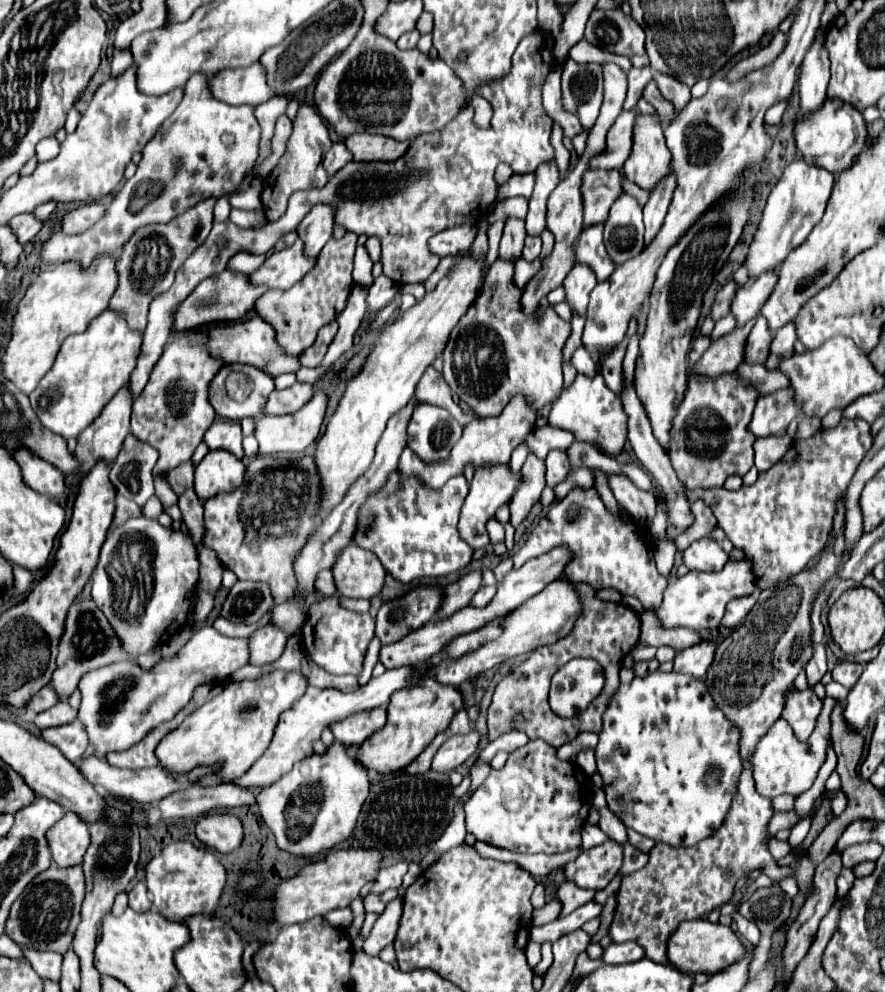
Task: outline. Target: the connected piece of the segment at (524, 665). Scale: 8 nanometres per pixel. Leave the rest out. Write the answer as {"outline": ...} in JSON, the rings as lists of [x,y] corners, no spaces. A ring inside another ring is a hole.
{"outline":[[[575,584],[575,588],[583,600],[583,614],[579,616],[573,632],[569,636],[557,640],[551,646],[541,646],[541,648],[533,650],[533,654],[525,662],[521,662],[509,676],[505,676],[497,684],[495,694],[493,694],[493,702],[489,706],[489,732],[487,732],[489,740],[495,740],[497,736],[501,736],[509,730],[521,730],[531,740],[541,738],[547,744],[559,748],[571,740],[573,732],[577,734],[583,726],[581,720],[567,720],[567,718],[557,716],[549,708],[549,702],[547,702],[551,676],[563,664],[567,664],[571,658],[595,658],[595,660],[603,662],[603,670],[605,670],[605,678],[607,678],[603,696],[593,700],[589,704],[589,708],[585,710],[585,730],[595,732],[595,734],[601,730],[601,716],[603,716],[603,710],[607,706],[607,698],[619,686],[619,668],[621,668],[623,654],[629,654],[635,648],[635,644],[639,640],[641,622],[639,622],[637,612],[631,610],[629,606],[603,602],[585,584]],[[505,702],[509,702],[513,706],[503,706]]]}

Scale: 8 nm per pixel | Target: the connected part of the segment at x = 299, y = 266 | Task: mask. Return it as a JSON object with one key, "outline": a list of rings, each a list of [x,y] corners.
{"outline":[[[297,240],[291,248],[273,252],[265,260],[265,264],[251,274],[253,284],[265,284],[269,288],[289,290],[301,278],[305,278],[317,264],[317,258],[309,258],[305,254],[303,240]]]}

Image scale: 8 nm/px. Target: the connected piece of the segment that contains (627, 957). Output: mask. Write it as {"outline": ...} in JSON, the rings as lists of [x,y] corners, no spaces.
{"outline":[[[623,942],[623,944],[609,944],[603,950],[601,960],[605,964],[627,964],[627,962],[637,962],[643,958],[641,946],[633,942]]]}

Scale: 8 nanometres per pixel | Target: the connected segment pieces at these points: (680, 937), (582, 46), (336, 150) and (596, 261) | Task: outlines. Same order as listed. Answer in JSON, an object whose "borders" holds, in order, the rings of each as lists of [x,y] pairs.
{"borders":[[[[691,920],[691,922],[681,922],[679,928],[669,936],[667,940],[667,960],[673,964],[677,970],[685,974],[715,974],[717,970],[723,970],[729,966],[729,962],[735,962],[745,954],[745,948],[737,940],[735,932],[729,926],[721,924],[711,924],[709,920]]],[[[585,38],[575,44],[575,48],[571,50],[571,56],[573,54],[575,54],[575,60],[577,62],[615,62],[615,56],[613,54],[605,54],[605,52],[597,50]]],[[[335,142],[333,144],[333,148],[327,152],[327,156],[325,156],[325,160],[323,160],[323,168],[327,170],[327,174],[329,176],[333,176],[333,174],[337,174],[347,162],[351,162],[353,160],[353,156],[349,154],[349,150],[345,148],[345,144],[343,142]]],[[[587,226],[581,232],[577,240],[577,262],[585,262],[597,274],[597,282],[605,282],[613,274],[615,264],[603,246],[603,226]]]]}

